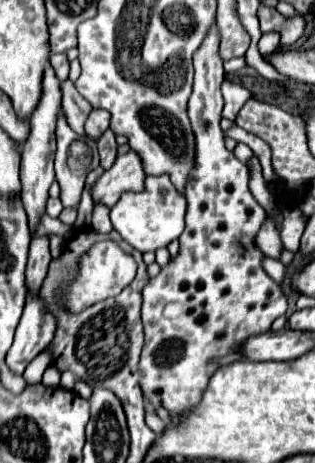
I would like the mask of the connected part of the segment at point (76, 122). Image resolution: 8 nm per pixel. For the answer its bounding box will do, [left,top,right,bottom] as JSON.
[62,80,92,134]

